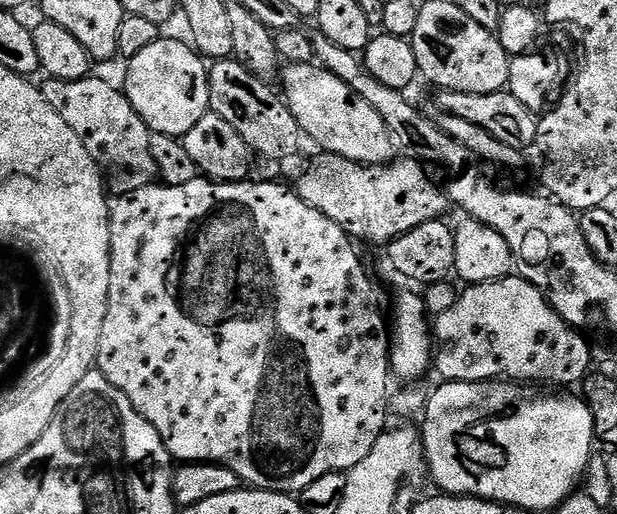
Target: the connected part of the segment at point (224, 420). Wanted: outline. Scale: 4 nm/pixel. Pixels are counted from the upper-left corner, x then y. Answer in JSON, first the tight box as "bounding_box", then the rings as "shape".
{"bounding_box":[98,178,393,494],"shape":[[[197,178],[185,186],[169,186],[162,182],[154,182],[148,188],[139,188],[132,196],[123,196],[119,201],[111,204],[111,277],[109,278],[109,302],[105,314],[105,326],[101,328],[101,346],[99,347],[98,371],[103,377],[129,402],[133,402],[135,409],[151,423],[161,434],[165,446],[171,451],[172,457],[179,462],[198,462],[201,464],[222,464],[224,468],[233,470],[244,485],[255,490],[265,492],[285,492],[298,494],[305,490],[305,486],[313,486],[317,478],[330,472],[350,472],[357,462],[373,450],[377,438],[388,427],[389,421],[389,389],[387,383],[393,380],[393,369],[389,359],[389,324],[383,321],[383,312],[379,309],[379,296],[375,293],[375,284],[367,277],[367,268],[359,257],[359,252],[354,248],[352,237],[347,235],[347,230],[337,222],[325,218],[321,210],[317,210],[299,197],[298,191],[286,188],[283,184],[251,184],[252,182],[216,182],[210,178]]]}

